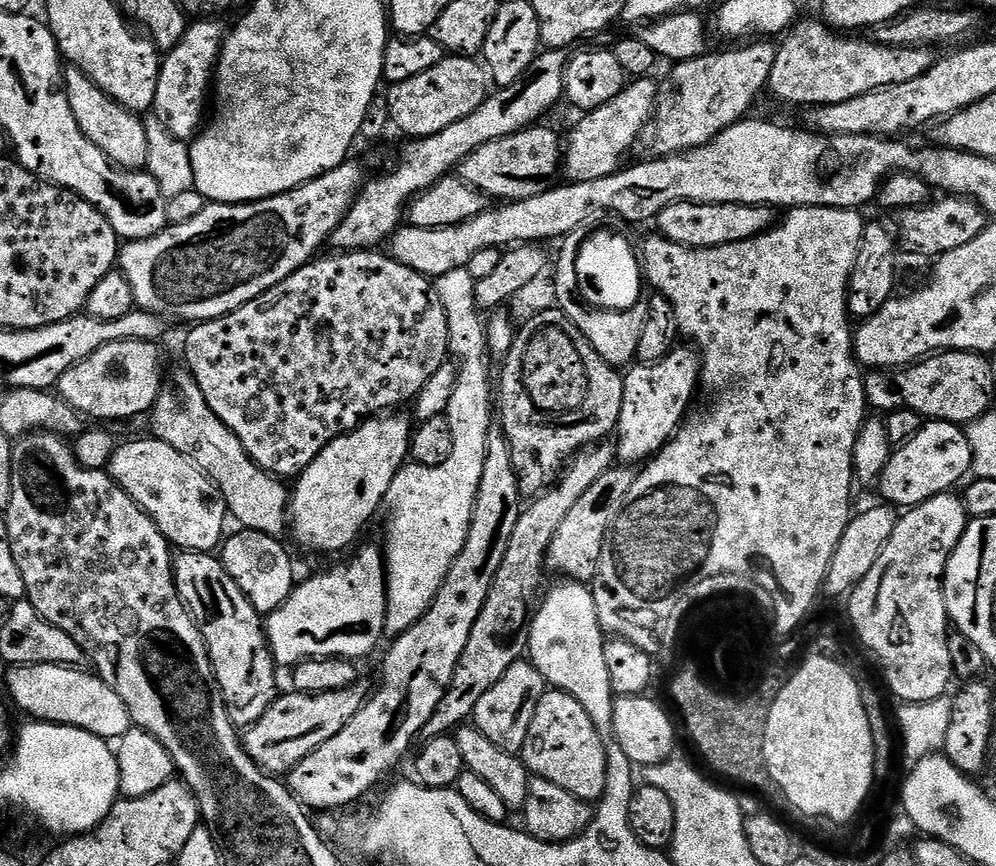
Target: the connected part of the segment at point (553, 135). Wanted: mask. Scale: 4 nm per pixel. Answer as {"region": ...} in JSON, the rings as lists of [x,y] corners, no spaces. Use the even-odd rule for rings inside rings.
{"region":[[[533,126],[523,128],[521,132],[510,134],[506,138],[498,138],[494,142],[486,142],[486,146],[478,146],[474,154],[470,154],[460,164],[458,175],[470,187],[492,196],[496,202],[511,202],[534,198],[534,194],[542,194],[553,187],[556,175],[561,175],[565,149],[562,147],[562,136],[552,128]]]}

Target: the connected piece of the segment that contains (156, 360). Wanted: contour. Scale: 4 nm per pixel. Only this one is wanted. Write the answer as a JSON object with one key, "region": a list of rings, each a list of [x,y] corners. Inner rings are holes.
{"region":[[[150,340],[110,342],[110,346],[94,350],[90,358],[70,366],[70,370],[60,376],[58,395],[81,417],[96,420],[92,422],[132,420],[143,412],[144,415],[151,413],[166,379],[160,347],[159,343]]]}

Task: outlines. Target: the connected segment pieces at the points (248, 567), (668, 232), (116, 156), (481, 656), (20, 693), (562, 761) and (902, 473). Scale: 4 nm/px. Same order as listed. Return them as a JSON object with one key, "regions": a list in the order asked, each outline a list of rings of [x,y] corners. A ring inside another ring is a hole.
{"regions":[[[[236,530],[223,541],[218,555],[224,562],[224,569],[238,582],[242,594],[254,606],[254,610],[261,614],[267,614],[278,610],[290,598],[294,587],[292,580],[292,560],[288,557],[286,549],[280,545],[281,541],[274,536],[268,536],[264,532],[249,532]]],[[[671,204],[656,217],[659,235],[687,248],[717,248],[761,236],[773,227],[773,209],[763,204]]],[[[71,66],[63,69],[64,92],[68,95],[68,105],[70,114],[74,114],[74,122],[78,122],[78,130],[106,158],[117,168],[124,169],[125,172],[139,172],[146,169],[147,155],[149,153],[149,143],[146,142],[146,126],[144,120],[137,113],[126,110],[110,94],[106,94],[98,86],[94,86],[92,79],[84,74],[82,70]]],[[[601,442],[593,447],[583,449],[565,467],[558,483],[549,488],[548,491],[540,493],[531,501],[532,504],[521,511],[518,518],[518,526],[514,526],[514,535],[510,538],[510,546],[506,549],[506,558],[502,558],[502,566],[498,566],[498,574],[494,574],[494,582],[490,582],[490,594],[486,594],[486,606],[482,606],[482,614],[478,614],[478,622],[474,622],[474,630],[470,630],[470,638],[466,638],[466,650],[462,650],[462,658],[458,658],[458,666],[454,666],[454,678],[450,678],[450,686],[438,702],[438,710],[430,714],[430,722],[426,722],[422,733],[424,740],[447,736],[455,733],[456,729],[467,725],[472,719],[473,712],[476,711],[478,702],[496,685],[498,678],[514,666],[514,662],[525,659],[528,650],[528,629],[530,627],[530,617],[534,612],[532,599],[536,596],[536,591],[540,588],[540,579],[546,576],[546,561],[548,559],[548,547],[554,538],[558,526],[570,514],[572,507],[617,463],[616,449],[611,443]]],[[[39,664],[16,666],[9,672],[12,673],[8,676],[8,692],[13,702],[37,721],[68,724],[71,728],[81,728],[109,742],[119,741],[133,727],[126,702],[122,702],[109,684],[91,671]]],[[[555,690],[545,691],[538,710],[534,710],[534,722],[526,734],[522,759],[532,776],[546,778],[554,786],[562,786],[574,798],[589,802],[599,801],[606,790],[606,750],[604,740],[598,734],[590,714],[582,710],[570,694]]],[[[929,420],[905,444],[893,451],[886,470],[880,476],[879,499],[900,510],[916,508],[943,492],[952,492],[955,484],[972,471],[970,442],[965,429],[945,420]]]]}

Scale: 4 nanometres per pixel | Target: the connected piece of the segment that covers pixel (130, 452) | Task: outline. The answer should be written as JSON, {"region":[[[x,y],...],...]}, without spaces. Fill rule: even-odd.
{"region":[[[155,438],[121,443],[108,461],[107,473],[158,526],[173,549],[215,553],[225,539],[228,507],[208,475],[174,446]]]}

